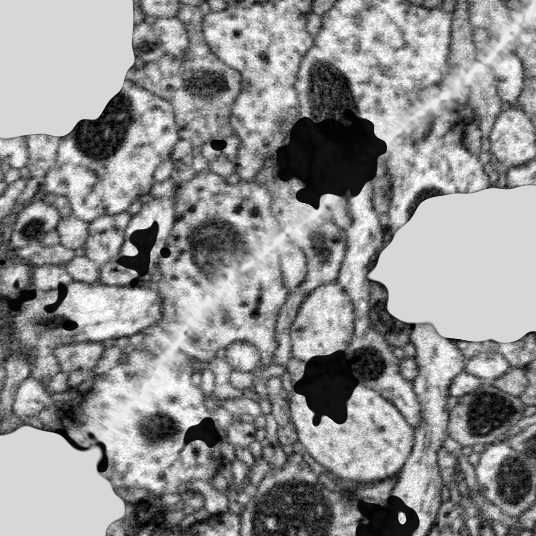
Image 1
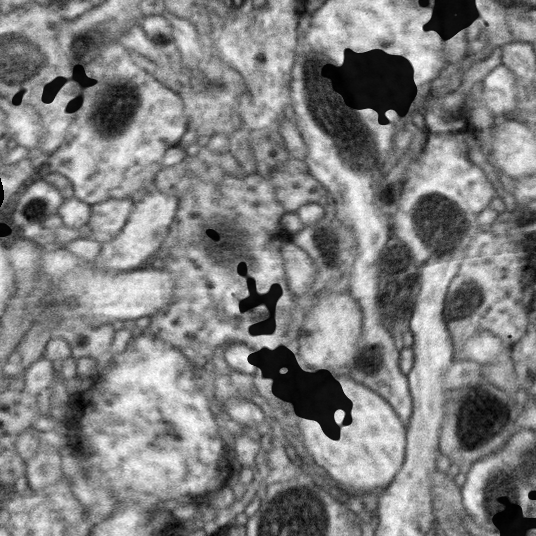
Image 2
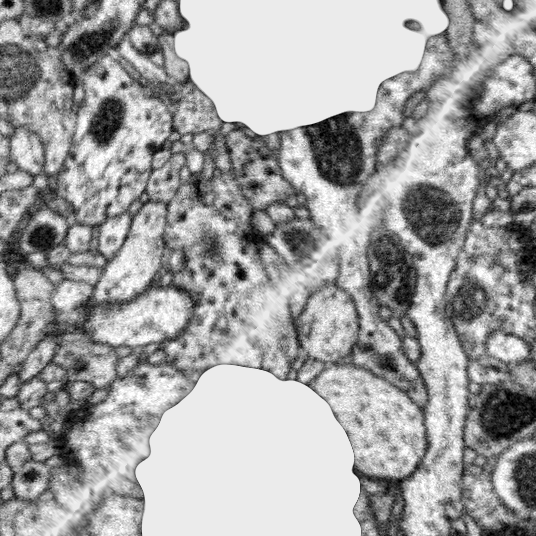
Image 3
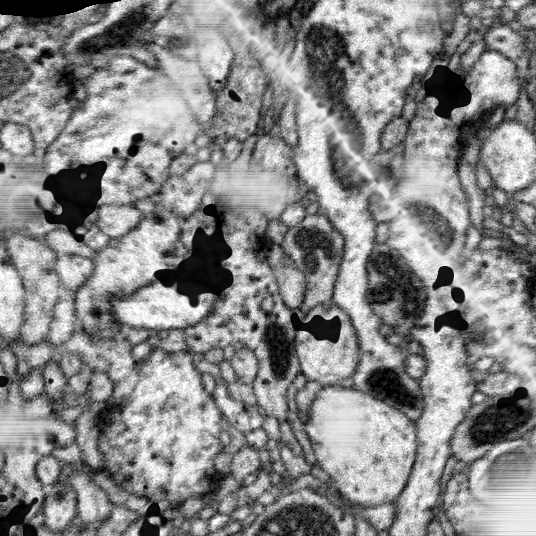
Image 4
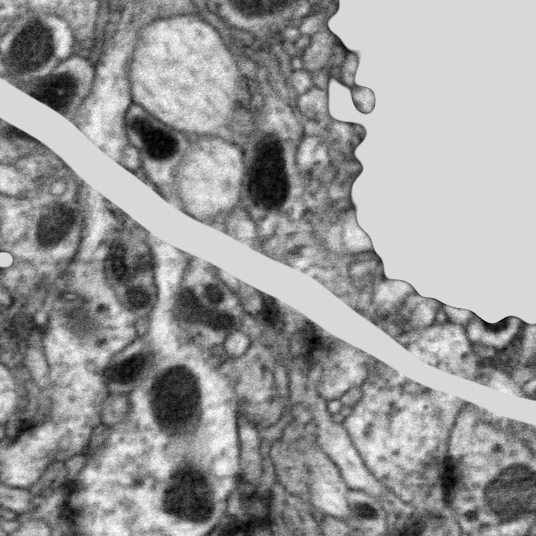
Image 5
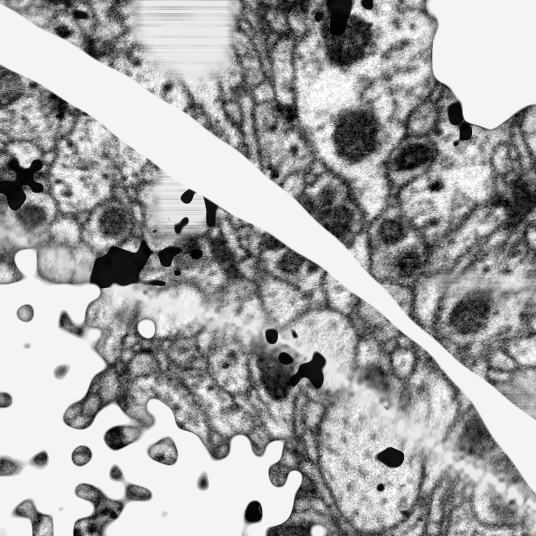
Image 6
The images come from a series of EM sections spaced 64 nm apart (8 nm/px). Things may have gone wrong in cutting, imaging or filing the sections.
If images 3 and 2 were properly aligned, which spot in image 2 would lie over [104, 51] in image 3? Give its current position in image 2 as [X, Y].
[116, 40]

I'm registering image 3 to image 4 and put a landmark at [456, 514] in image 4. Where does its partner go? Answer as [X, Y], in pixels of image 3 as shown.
[481, 514]

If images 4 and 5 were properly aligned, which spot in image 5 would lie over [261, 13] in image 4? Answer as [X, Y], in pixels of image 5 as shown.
[269, 526]

